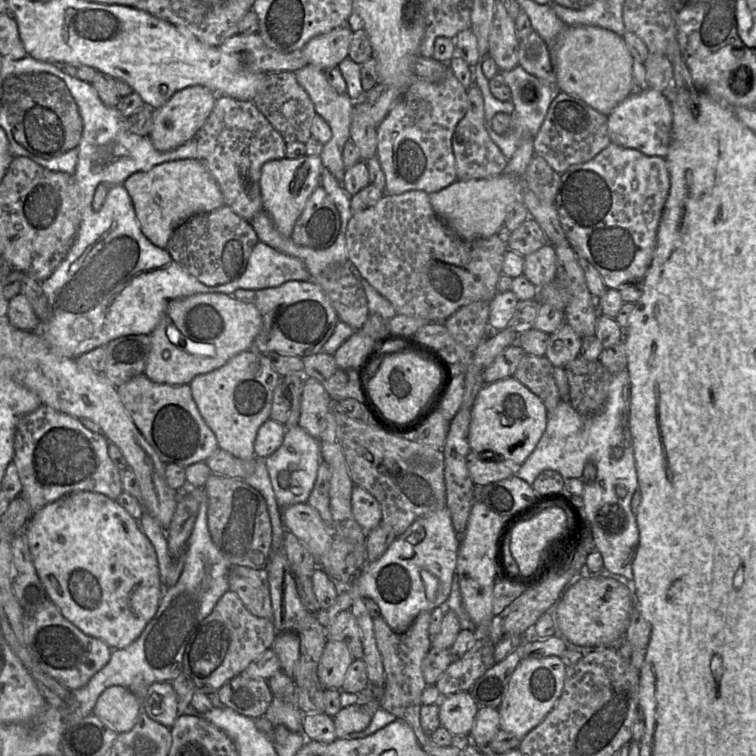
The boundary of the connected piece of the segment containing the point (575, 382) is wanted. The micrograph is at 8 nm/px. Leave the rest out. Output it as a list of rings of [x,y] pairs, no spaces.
[[[579,355],[564,367],[569,385],[569,402],[580,415],[593,417],[604,410],[612,375],[599,360],[588,361]]]

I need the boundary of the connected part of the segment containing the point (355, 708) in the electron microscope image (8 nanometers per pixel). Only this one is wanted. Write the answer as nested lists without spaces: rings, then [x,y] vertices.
[[[358,702],[340,709],[333,717],[336,738],[347,739],[348,734],[365,729],[379,707],[377,702]]]

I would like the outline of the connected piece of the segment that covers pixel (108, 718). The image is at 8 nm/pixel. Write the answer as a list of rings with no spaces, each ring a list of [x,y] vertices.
[[[110,686],[99,696],[93,713],[118,734],[130,731],[142,712],[142,703],[126,687]]]

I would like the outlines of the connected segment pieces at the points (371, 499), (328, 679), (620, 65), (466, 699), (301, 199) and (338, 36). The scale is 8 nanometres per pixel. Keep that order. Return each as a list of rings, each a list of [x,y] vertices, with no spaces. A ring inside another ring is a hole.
[[[354,485],[351,504],[353,516],[365,532],[369,532],[381,523],[381,506],[378,500],[366,489]]]
[[[328,639],[318,664],[317,675],[325,689],[339,689],[348,667],[354,660],[347,645],[339,640]]]
[[[567,26],[554,45],[553,65],[561,92],[583,100],[606,116],[631,94],[633,62],[623,37],[597,26]]]
[[[460,691],[442,696],[438,704],[441,726],[453,736],[469,736],[479,709],[470,692]]]
[[[303,156],[297,159],[287,157],[266,162],[261,168],[260,191],[263,210],[273,221],[277,230],[291,237],[296,221],[314,190],[320,186],[324,169],[320,156]]]
[[[354,22],[313,37],[303,48],[309,64],[326,70],[338,66],[348,57]]]

